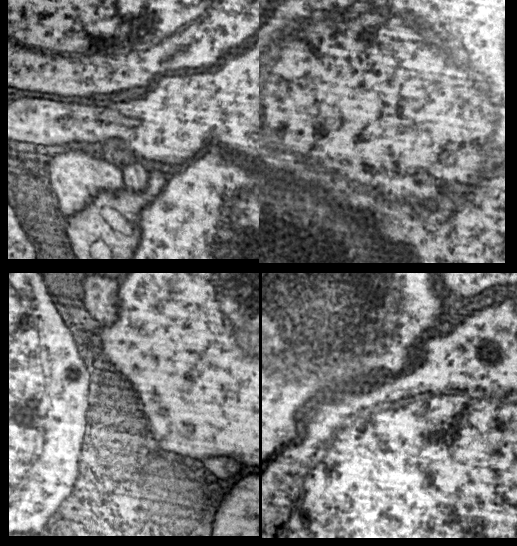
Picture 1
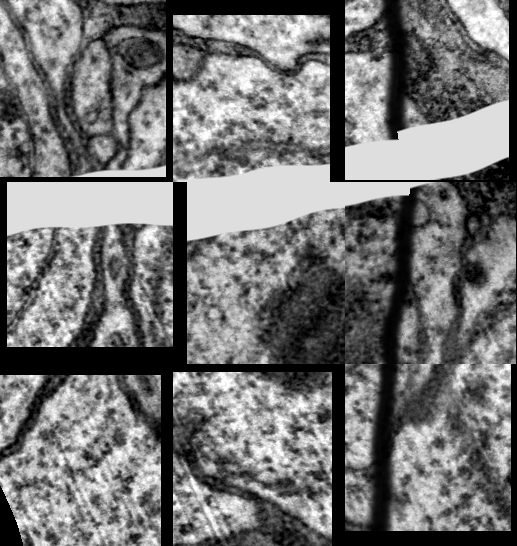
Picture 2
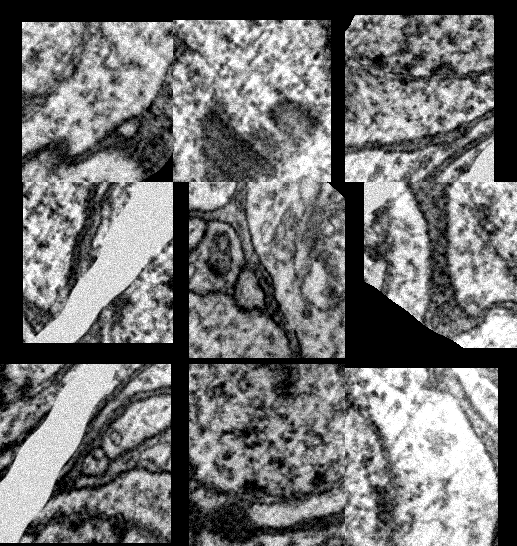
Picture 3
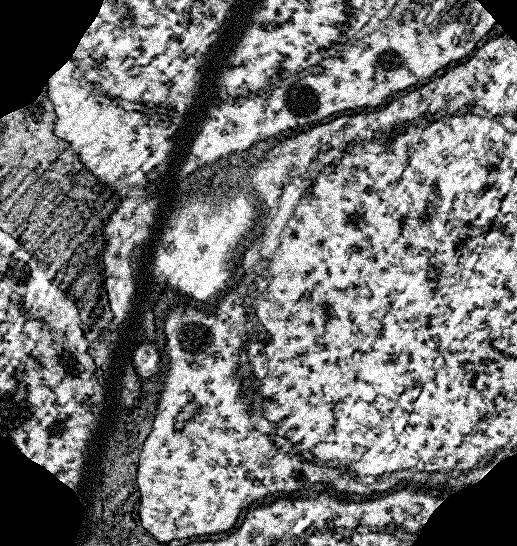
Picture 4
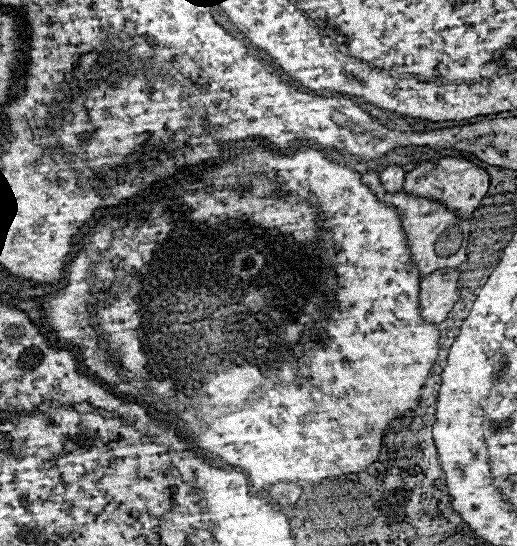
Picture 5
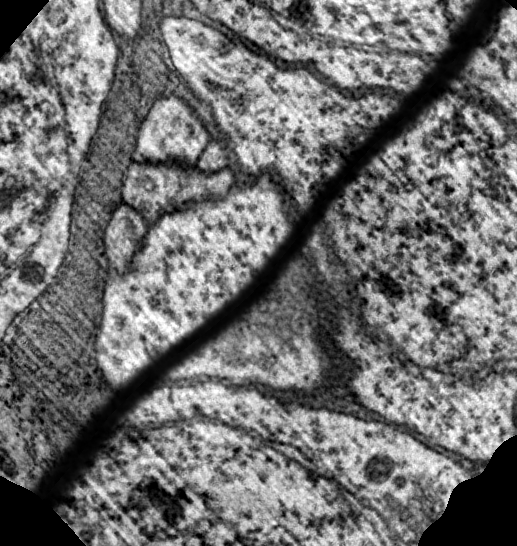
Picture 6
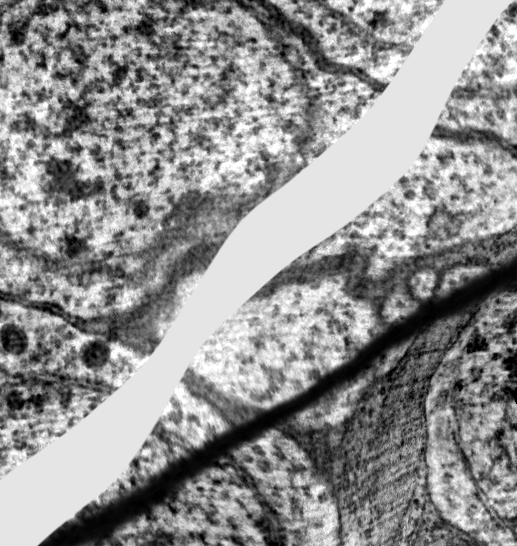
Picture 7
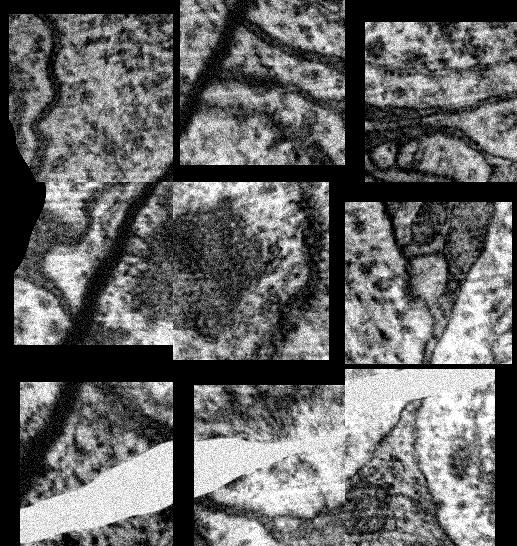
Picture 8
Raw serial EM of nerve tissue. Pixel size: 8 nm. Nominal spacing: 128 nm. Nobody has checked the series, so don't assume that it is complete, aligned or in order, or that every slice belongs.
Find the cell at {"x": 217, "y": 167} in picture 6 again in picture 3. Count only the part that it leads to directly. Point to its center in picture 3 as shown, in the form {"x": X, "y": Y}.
{"x": 97, "y": 462}

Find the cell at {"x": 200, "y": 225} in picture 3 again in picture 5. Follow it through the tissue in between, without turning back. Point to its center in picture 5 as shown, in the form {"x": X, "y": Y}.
{"x": 460, "y": 185}

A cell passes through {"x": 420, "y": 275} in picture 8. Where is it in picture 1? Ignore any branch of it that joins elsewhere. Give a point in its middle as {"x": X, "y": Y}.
{"x": 100, "y": 294}

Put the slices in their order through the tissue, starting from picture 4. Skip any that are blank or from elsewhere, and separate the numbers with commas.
4, 7, 6, 1, 5, 8, 2, 3

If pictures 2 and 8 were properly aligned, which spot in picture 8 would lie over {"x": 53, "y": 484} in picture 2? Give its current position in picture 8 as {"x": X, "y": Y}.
{"x": 156, "y": 25}

